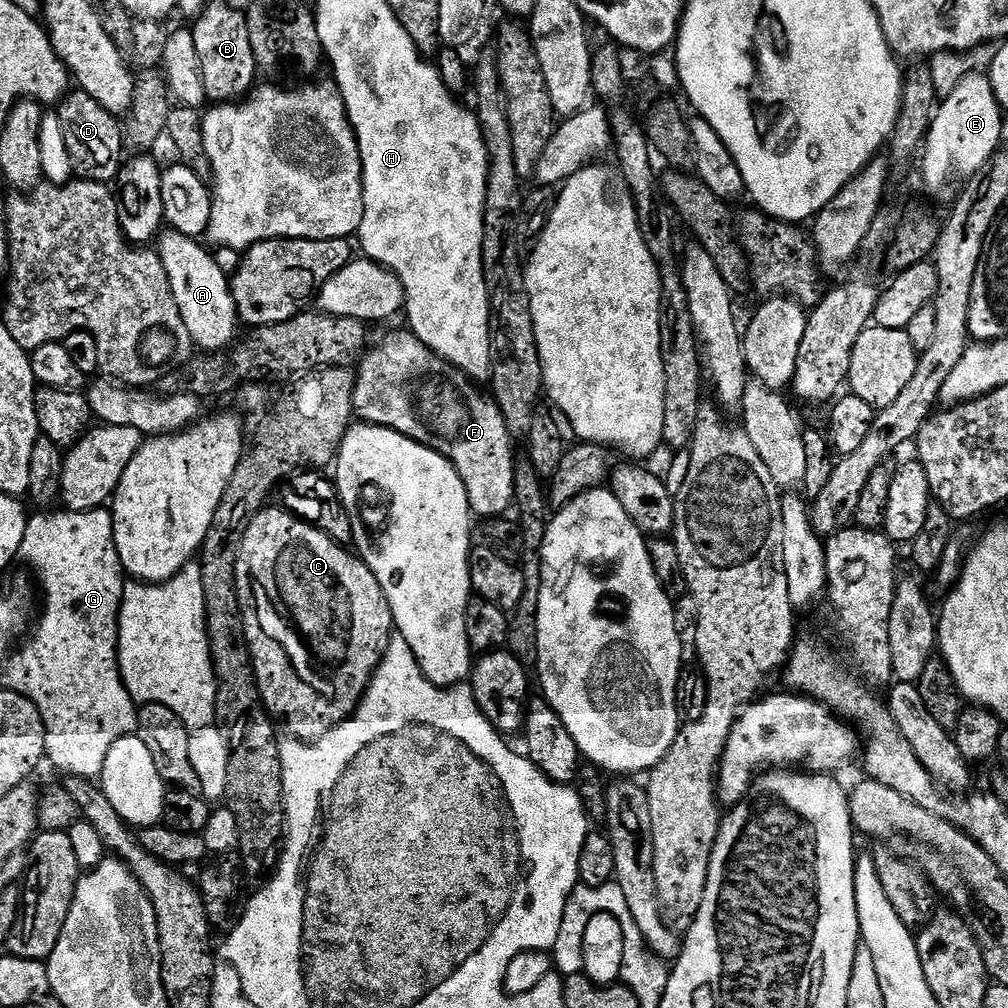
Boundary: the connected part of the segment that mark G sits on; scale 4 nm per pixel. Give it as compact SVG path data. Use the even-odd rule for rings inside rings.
M102 507L89 512L56 510L49 514L40 510L35 514L28 517L19 559L36 568L36 576L44 587L44 604L42 600L42 611L35 621L34 631L3 665L3 687L30 698L30 702L38 706L38 714L42 714L44 723L47 763L52 763L60 774L95 781L103 774L110 746L123 736L135 733L138 711L136 701L120 679L118 630L126 576L114 546L112 513L107 507Z

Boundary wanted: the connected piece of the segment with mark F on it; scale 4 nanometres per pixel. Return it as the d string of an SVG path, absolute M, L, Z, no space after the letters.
M403 330L404 332L392 332L380 345L369 347L365 351L362 359L358 364L358 371L356 372L356 385L354 386L354 406L352 407L353 413L363 423L377 424L383 428L392 428L398 434L402 434L406 438L410 438L414 442L418 442L422 446L426 446L430 450L434 450L438 454L442 454L454 466L454 470L458 470L458 474L462 478L462 482L466 486L466 494L468 495L468 505L472 507L473 513L477 517L484 516L483 518L500 518L505 515L504 512L513 507L513 496L515 494L515 470L517 461L512 460L512 444L514 438L509 435L506 422L502 418L500 408L492 399L491 395L479 392L477 385L469 380L464 373L459 372L453 364L447 364L446 361L438 354L434 354L431 350L417 338L411 330Z

